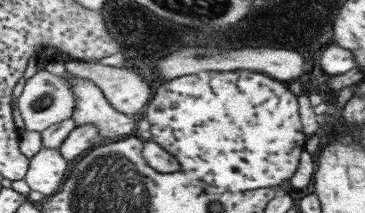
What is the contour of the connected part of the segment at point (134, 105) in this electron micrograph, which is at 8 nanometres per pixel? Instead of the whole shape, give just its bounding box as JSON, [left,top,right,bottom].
[65,59,151,117]

